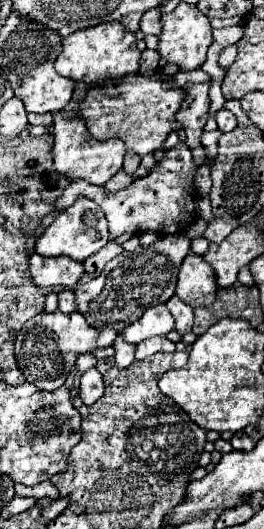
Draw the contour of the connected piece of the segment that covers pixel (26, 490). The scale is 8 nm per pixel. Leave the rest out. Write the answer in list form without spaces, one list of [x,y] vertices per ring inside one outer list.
[[[40,482],[36,486],[24,486],[24,484],[16,484],[16,494],[18,496],[32,496],[32,498],[52,498],[56,500],[58,498],[58,490],[52,482]]]

